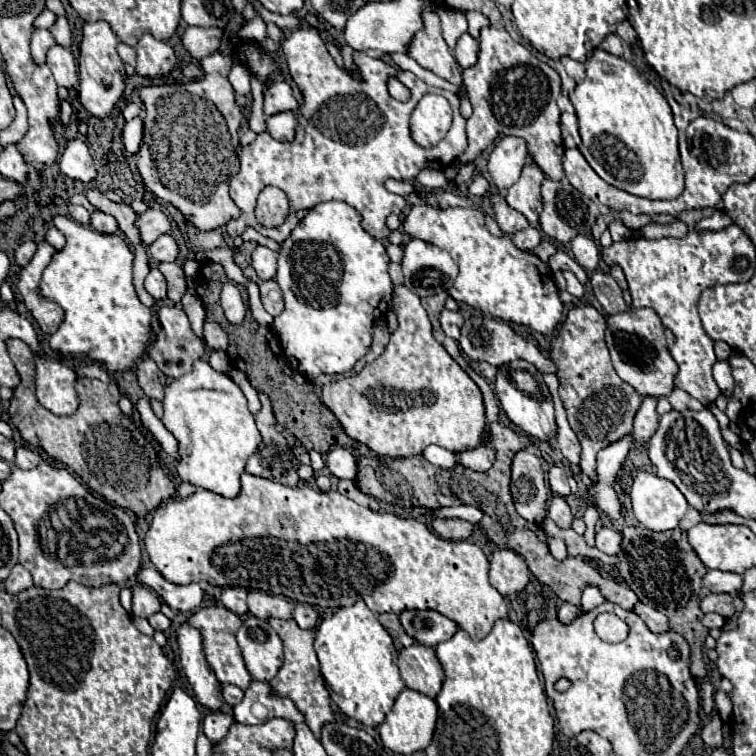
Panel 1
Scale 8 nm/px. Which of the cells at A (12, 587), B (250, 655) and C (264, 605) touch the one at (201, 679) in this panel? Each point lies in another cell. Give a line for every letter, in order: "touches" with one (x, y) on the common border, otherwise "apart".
A: apart
B: apart
C: apart

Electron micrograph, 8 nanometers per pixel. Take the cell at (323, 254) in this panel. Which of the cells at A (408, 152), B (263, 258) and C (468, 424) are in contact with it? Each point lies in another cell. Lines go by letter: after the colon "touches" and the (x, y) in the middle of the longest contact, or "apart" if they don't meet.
A: touches (356, 211)
B: touches (277, 264)
C: touches (391, 297)

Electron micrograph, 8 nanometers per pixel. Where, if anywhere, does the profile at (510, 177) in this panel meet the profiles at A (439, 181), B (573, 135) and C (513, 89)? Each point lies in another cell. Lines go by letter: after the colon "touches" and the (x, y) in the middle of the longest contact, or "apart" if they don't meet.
A: apart
B: apart
C: touches (517, 138)

